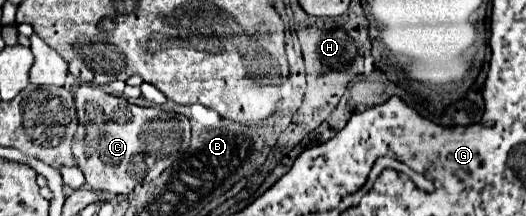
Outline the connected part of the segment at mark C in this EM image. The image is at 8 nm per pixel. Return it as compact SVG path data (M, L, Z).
M90 85L76 89L74 103L78 131L72 139L72 155L92 189L104 189L114 195L130 193L138 183L154 181L190 147L190 121L186 115L162 107L132 105L124 97L108 95Z

